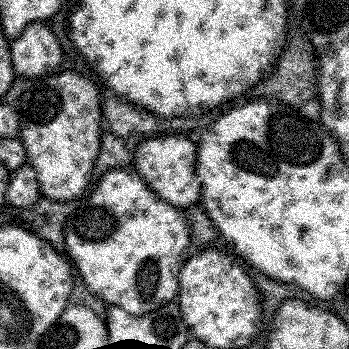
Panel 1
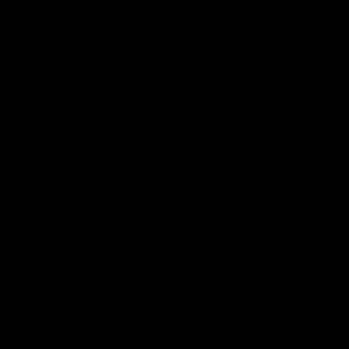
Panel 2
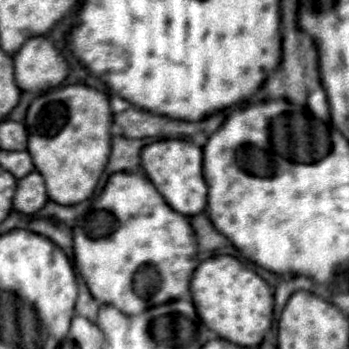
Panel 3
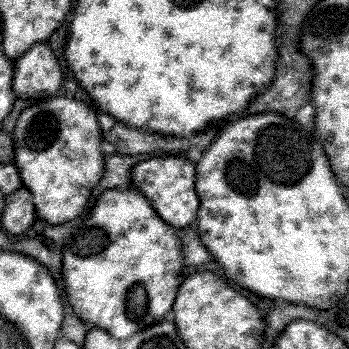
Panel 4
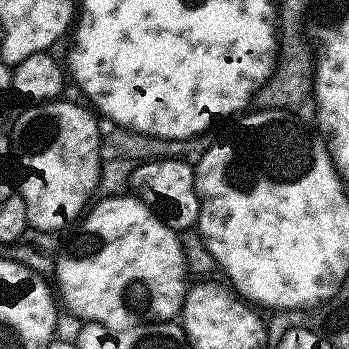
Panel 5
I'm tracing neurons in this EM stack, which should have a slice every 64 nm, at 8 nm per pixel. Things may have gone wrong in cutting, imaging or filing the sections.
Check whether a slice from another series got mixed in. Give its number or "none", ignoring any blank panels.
none

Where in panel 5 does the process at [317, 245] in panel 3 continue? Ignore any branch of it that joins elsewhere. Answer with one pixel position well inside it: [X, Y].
[271, 212]

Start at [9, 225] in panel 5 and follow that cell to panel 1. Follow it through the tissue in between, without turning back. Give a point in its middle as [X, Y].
[23, 192]

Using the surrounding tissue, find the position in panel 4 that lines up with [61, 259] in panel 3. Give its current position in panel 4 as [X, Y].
[45, 280]

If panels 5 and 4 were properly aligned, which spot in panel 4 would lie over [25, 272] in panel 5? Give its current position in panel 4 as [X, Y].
[34, 266]

